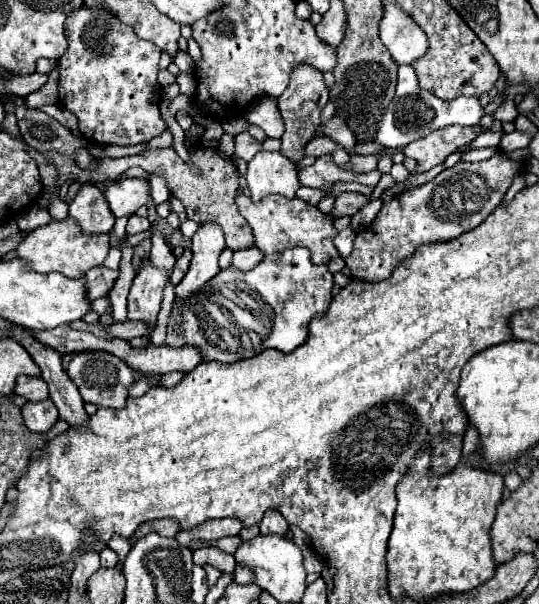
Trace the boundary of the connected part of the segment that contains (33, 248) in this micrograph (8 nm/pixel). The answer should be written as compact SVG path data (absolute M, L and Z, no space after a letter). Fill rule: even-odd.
M64 218L64 220L50 220L50 224L40 226L32 230L16 248L18 256L28 260L32 270L38 274L48 274L48 272L60 272L68 278L82 278L86 270L100 266L104 258L108 256L110 244L108 244L108 234L102 236L86 236L74 220Z

